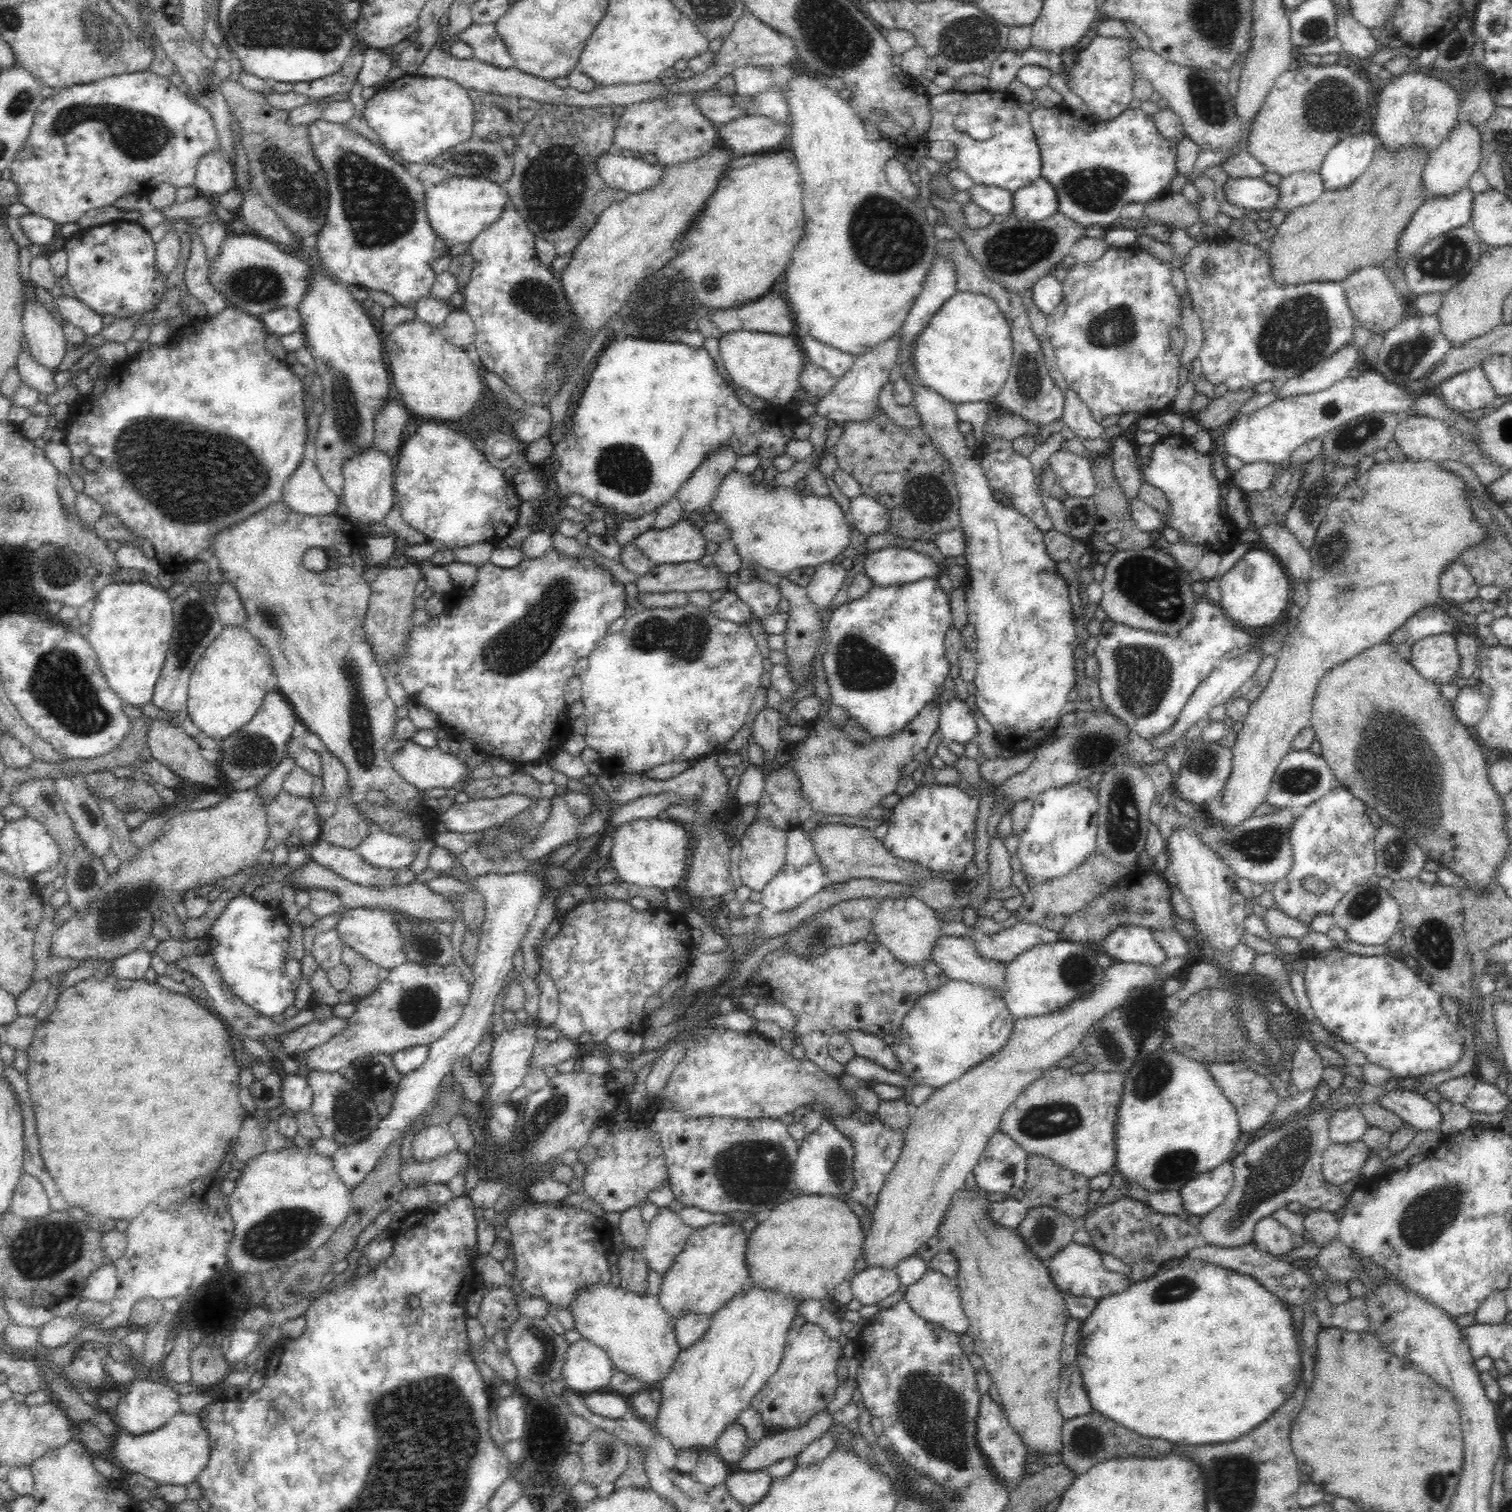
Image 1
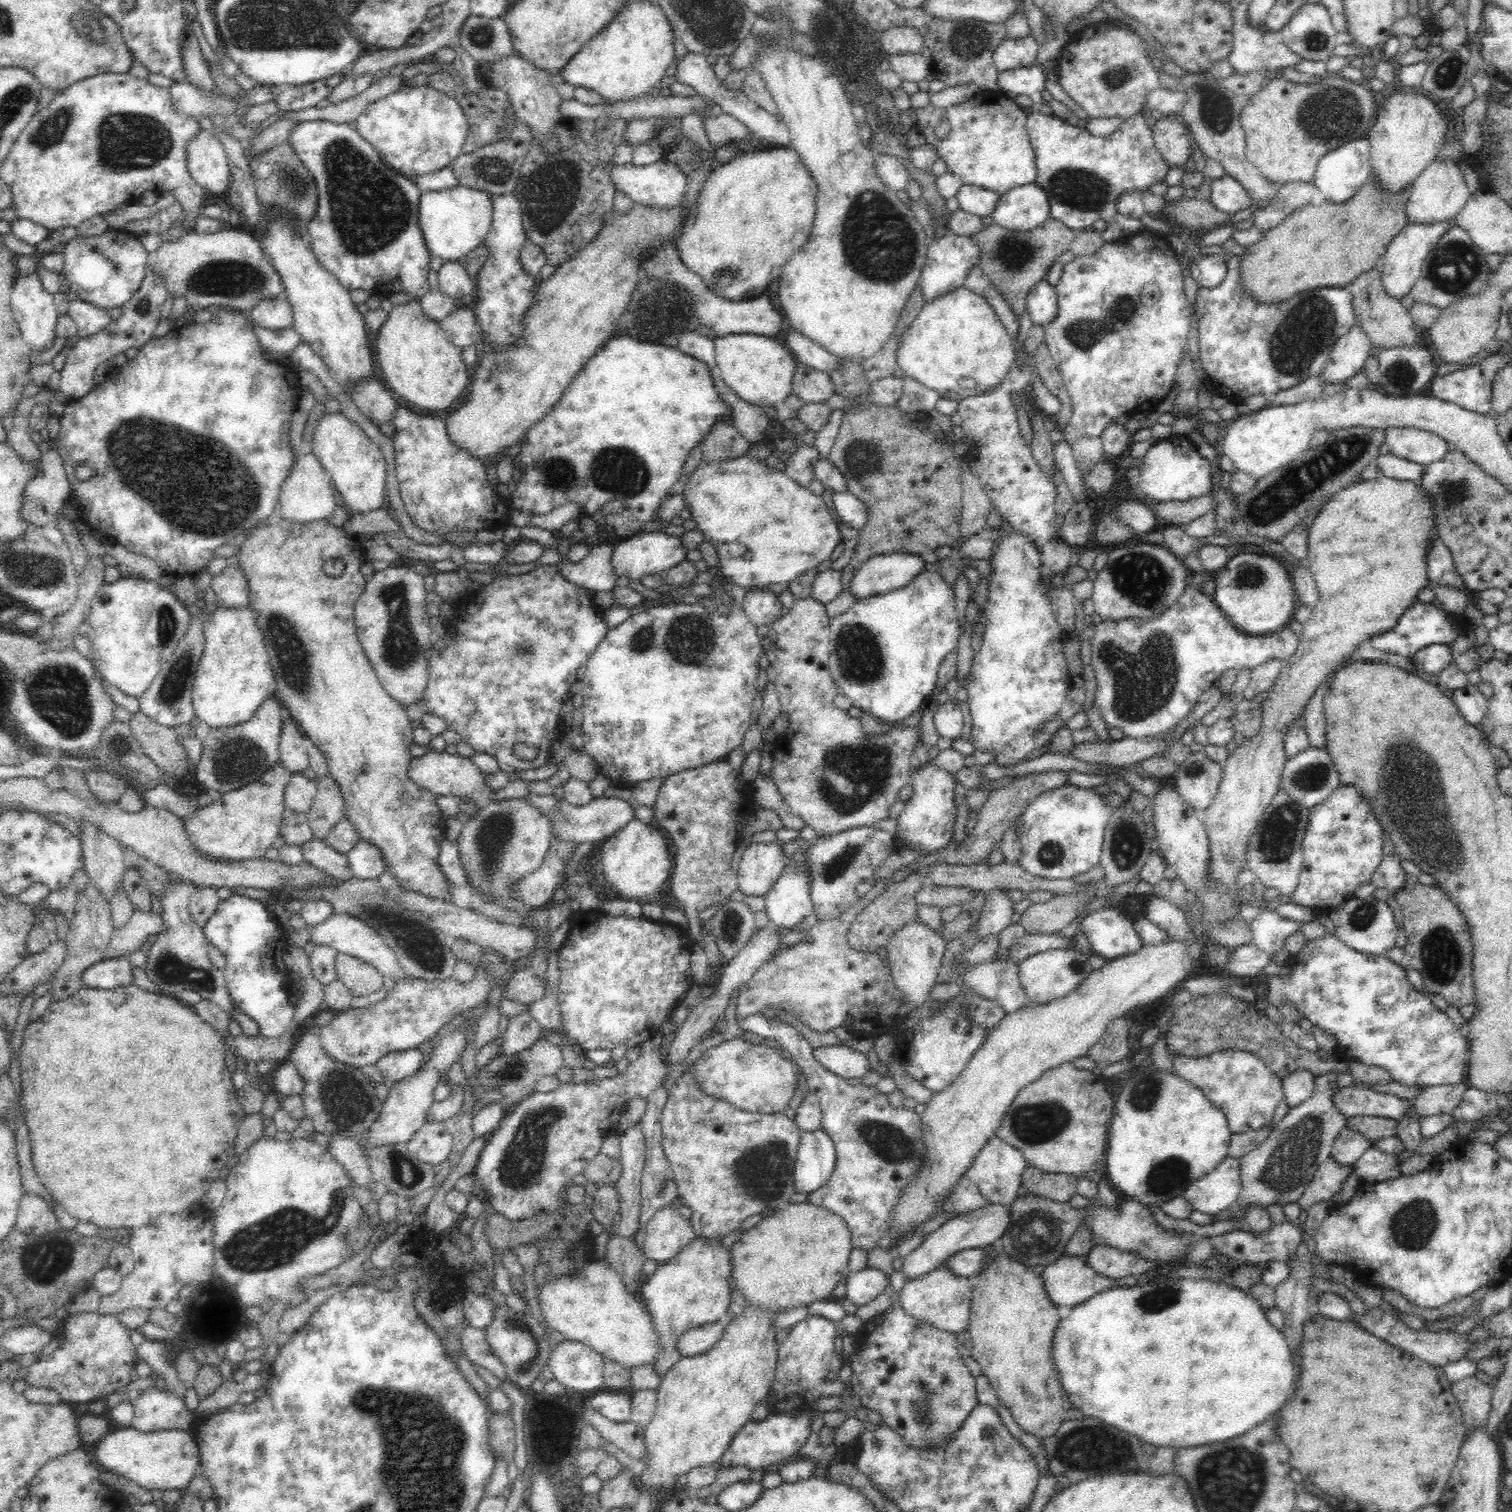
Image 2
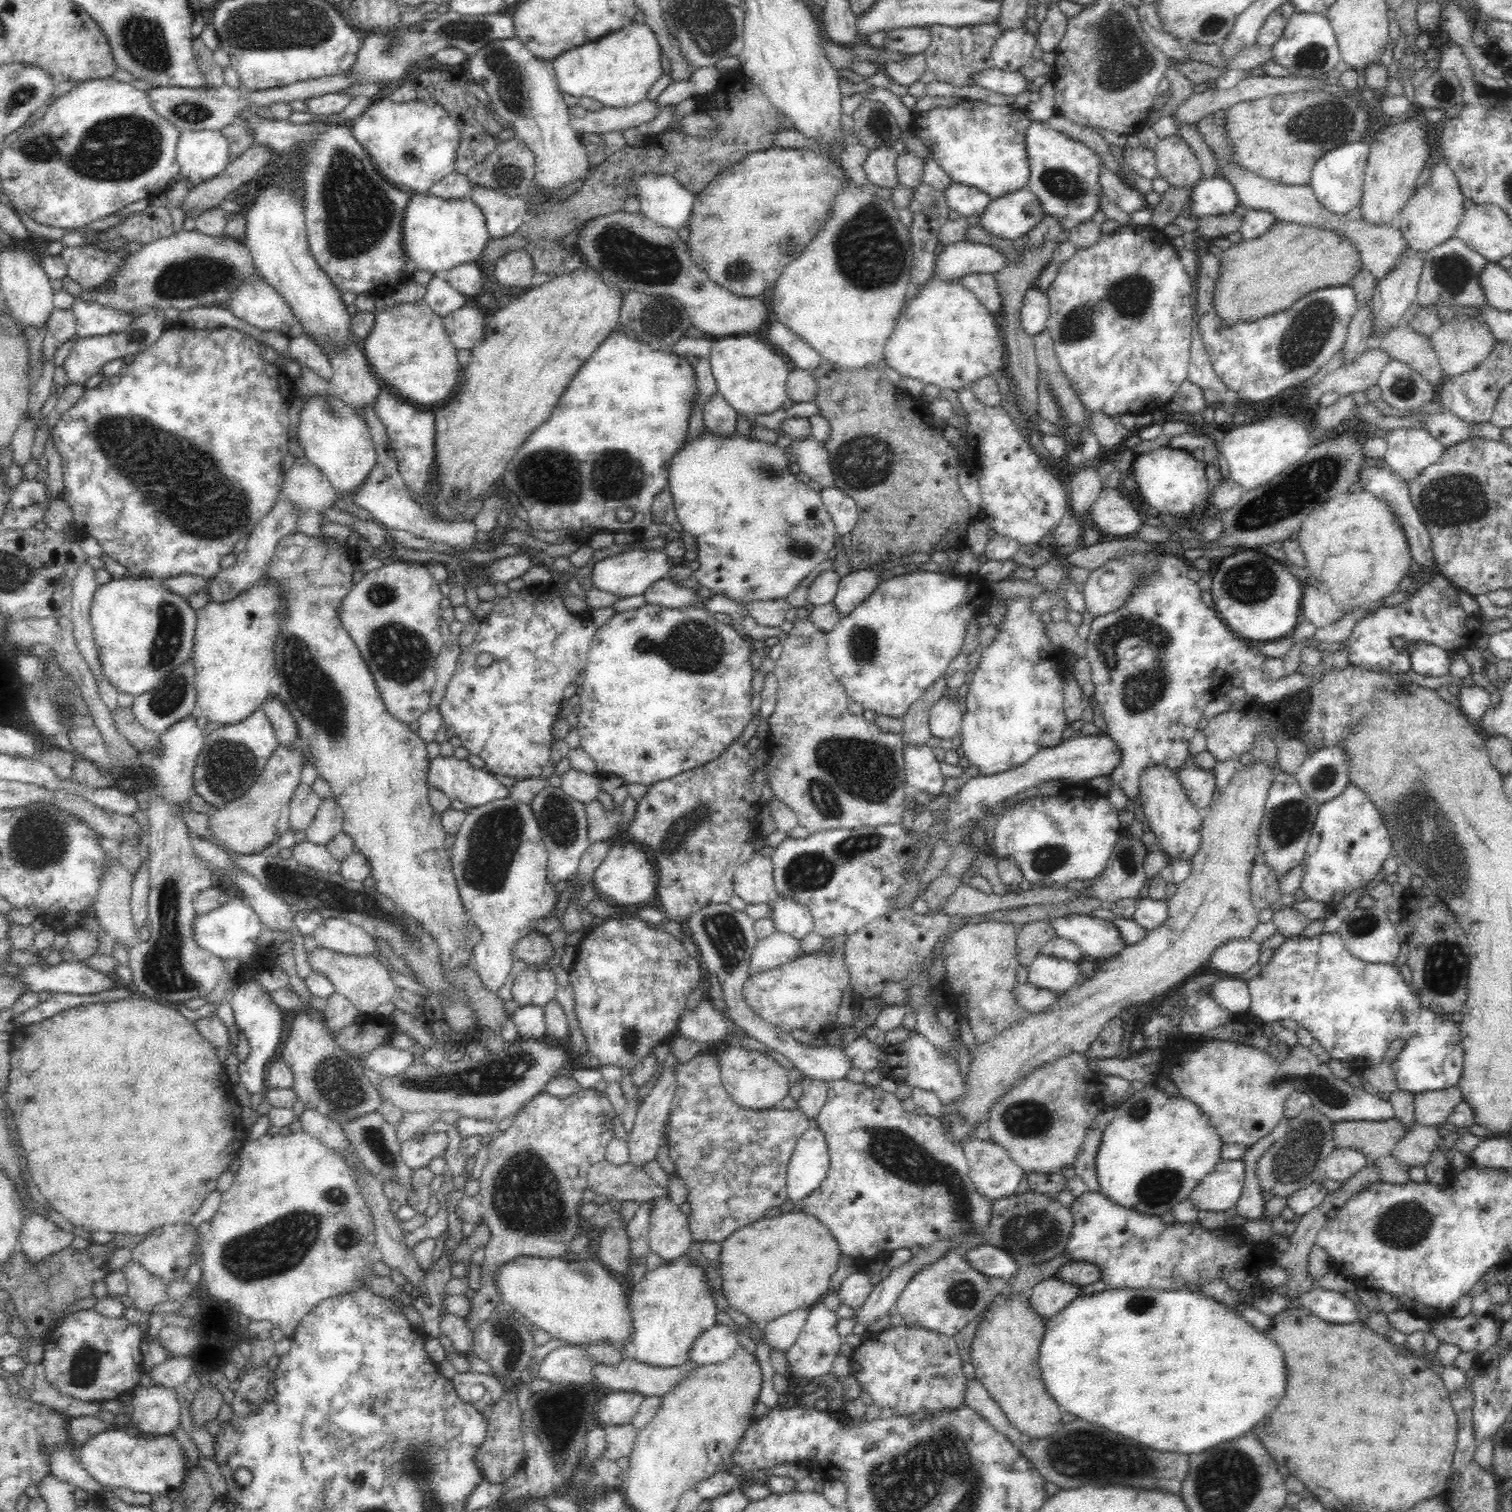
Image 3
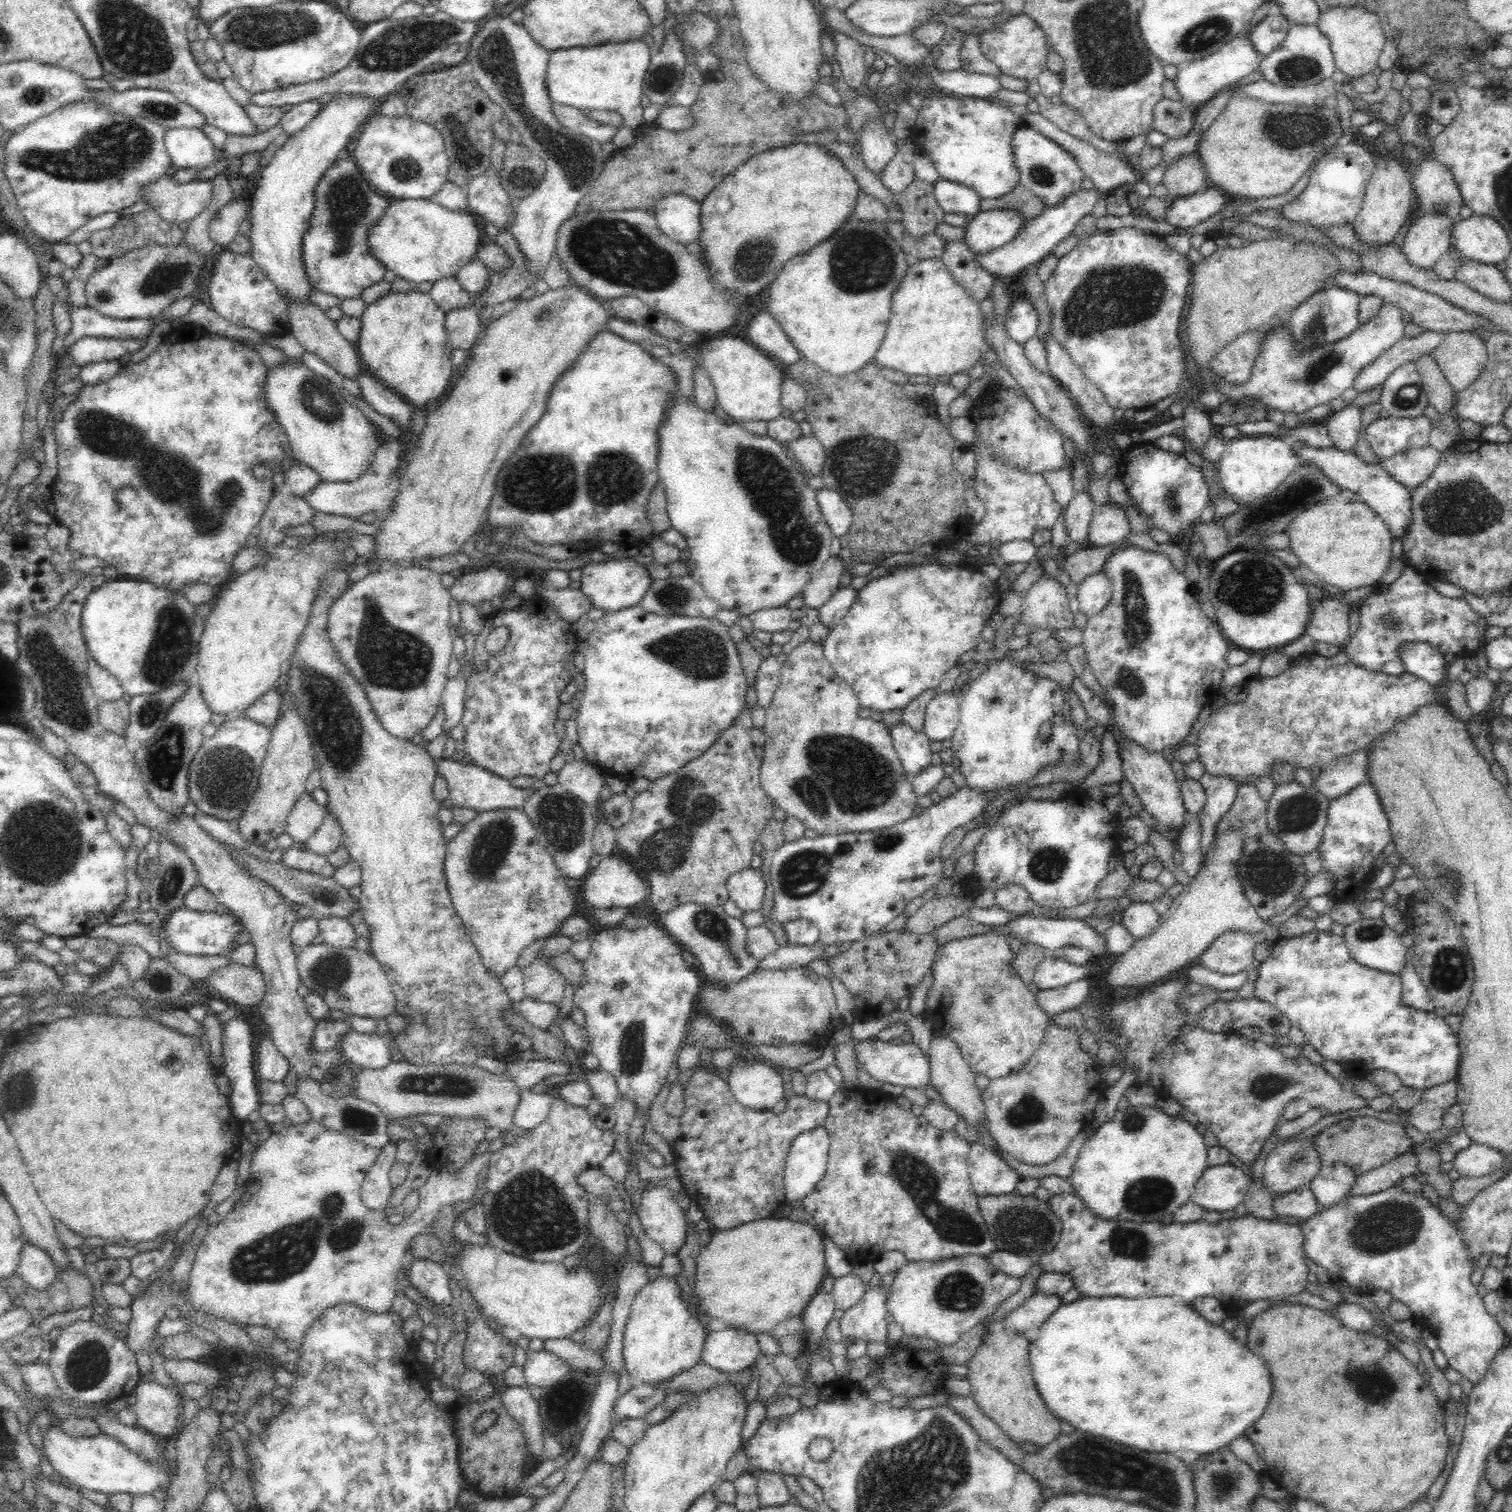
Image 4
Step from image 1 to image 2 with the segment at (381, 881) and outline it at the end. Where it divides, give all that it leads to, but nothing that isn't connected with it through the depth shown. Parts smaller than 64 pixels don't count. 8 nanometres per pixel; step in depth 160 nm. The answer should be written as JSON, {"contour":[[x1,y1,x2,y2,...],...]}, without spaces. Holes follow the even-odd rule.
{"contour":[[312,839,300,844,302,860,324,871,327,875,337,880,352,878,352,871,348,867,346,853,338,853,328,846,324,840]]}

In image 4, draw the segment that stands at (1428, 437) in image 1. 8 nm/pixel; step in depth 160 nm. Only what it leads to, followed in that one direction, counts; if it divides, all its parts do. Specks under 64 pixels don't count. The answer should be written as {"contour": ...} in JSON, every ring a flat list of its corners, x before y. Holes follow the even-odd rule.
{"contour":[[1431,445,1411,448,1380,461,1380,466,1409,490,1420,486,1429,479,1432,471,1440,462,1441,453]]}

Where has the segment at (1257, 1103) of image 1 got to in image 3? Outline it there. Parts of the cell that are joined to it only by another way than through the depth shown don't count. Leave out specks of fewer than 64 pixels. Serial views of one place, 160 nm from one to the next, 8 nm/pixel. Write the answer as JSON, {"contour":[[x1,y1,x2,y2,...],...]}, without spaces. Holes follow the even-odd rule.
{"contour":[[1210,1041,1212,1046,1188,1052,1188,1066,1170,1066,1169,1078,1178,1087,1179,1096,1200,1107,1218,1133,1222,1143,1236,1143,1246,1148,1270,1134,1284,1119,1284,1105,1294,1091,1304,1092,1311,1104,1333,1124,1341,1121,1382,1121,1394,1117,1390,1101,1352,1087,1338,1079,1328,1064,1318,1061,1309,1048,1295,1045,1282,1059,1250,1045,1234,1041]]}

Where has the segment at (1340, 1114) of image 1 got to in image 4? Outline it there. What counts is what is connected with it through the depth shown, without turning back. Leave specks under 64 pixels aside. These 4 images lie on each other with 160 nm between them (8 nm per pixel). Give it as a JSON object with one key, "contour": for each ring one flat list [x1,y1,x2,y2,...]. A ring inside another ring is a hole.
{"contour":[[1338,1163,1321,1165,1318,1174,1308,1185,1316,1197,1318,1207,1327,1209,1350,1196,1349,1192,1355,1180,1356,1175,1352,1172,1352,1168]]}

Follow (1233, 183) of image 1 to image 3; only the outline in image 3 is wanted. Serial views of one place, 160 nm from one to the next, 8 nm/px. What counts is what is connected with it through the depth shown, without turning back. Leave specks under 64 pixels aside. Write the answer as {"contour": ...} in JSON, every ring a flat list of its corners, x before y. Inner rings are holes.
{"contour":[[1219,175,1200,179,1190,189,1188,196,1188,216,1203,217,1232,213,1239,205,1232,183]]}

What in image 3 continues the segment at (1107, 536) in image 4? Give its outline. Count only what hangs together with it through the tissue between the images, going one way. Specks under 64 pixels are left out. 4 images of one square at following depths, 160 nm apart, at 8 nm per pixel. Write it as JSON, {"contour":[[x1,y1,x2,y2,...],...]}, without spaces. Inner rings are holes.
{"contour":[[1107,461,1097,465,1096,472,1100,477,1101,490,1090,518,1102,535,1127,536,1136,533,1144,524,1144,520,1140,518,1138,510,1134,510,1121,494,1120,489,1110,488,1105,484,1112,471,1113,462]]}

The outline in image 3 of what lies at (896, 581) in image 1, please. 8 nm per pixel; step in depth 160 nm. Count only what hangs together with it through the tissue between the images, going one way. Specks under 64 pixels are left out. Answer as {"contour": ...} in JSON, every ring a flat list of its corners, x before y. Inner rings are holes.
{"contour":[[861,569,852,571,844,578,841,578,839,588,832,600,834,607,838,609,840,618,844,618,853,608,862,604,874,589,876,589,882,582,880,571,869,569]]}

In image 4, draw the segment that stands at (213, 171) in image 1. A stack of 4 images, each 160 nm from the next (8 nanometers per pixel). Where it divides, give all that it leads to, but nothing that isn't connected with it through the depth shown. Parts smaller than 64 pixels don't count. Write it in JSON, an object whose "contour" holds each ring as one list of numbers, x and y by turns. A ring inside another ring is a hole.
{"contour":[[168,128,164,142,175,170,182,168,205,169,224,158,221,148,199,128]]}

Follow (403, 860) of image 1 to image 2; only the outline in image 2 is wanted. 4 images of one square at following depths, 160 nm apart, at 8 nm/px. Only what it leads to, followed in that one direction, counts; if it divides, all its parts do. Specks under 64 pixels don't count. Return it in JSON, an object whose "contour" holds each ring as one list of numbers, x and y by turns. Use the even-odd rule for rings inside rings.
{"contour":[[364,840,349,850,346,857,352,876,362,880,376,879,386,870,386,861,380,849]]}

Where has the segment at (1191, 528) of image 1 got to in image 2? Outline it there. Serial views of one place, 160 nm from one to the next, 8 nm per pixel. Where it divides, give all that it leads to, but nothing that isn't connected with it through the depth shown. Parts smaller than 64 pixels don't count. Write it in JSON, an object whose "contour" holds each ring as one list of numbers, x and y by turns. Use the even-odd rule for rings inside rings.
{"contour":[[1173,436,1155,442,1139,464,1140,476,1138,488,1148,495,1148,502,1153,501,1186,501,1199,498,1211,492,1213,465,1198,453,1190,444,1189,437]]}

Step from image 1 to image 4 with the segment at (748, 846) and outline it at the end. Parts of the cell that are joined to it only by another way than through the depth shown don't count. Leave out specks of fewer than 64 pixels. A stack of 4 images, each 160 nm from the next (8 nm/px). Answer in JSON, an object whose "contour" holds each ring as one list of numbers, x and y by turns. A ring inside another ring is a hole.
{"contour":[[749,866,728,878,728,899,736,904,742,914,762,911,765,886,760,868,752,869]]}

